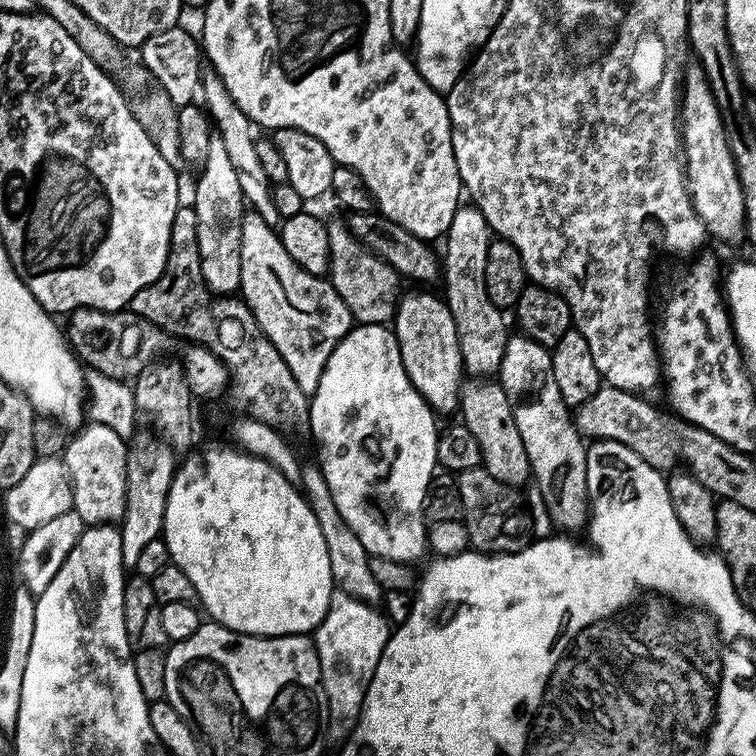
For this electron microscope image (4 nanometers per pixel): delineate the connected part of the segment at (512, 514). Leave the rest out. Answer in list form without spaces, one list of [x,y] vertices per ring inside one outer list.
[[[484,467],[462,470],[456,476],[462,498],[462,521],[468,530],[469,545],[475,551],[495,554],[497,552],[521,552],[532,543],[533,515],[529,505],[520,497],[521,489],[504,484],[488,474]]]

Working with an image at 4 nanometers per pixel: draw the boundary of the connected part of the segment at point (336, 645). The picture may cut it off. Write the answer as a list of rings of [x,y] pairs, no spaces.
[[[333,595],[324,621],[314,629],[314,643],[326,705],[326,732],[336,742],[343,741],[356,729],[360,712],[364,709],[366,690],[378,670],[378,658],[386,650],[390,624],[379,607],[356,600],[353,596]]]

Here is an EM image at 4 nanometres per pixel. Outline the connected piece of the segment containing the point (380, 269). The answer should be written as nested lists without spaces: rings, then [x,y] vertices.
[[[333,227],[329,231],[330,238],[330,262],[328,263],[328,276],[331,279],[334,290],[346,302],[346,306],[352,311],[353,321],[362,324],[387,325],[396,315],[396,305],[400,303],[402,289],[397,269],[392,268],[385,260],[377,257],[376,253],[369,250],[352,252],[344,256],[344,239],[349,239],[349,229]]]

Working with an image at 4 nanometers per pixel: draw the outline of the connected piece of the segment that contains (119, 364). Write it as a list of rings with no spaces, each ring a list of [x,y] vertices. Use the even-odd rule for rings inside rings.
[[[76,308],[67,317],[66,339],[73,352],[87,367],[121,381],[131,381],[161,359],[168,348],[169,333],[137,312],[107,312],[97,308]]]

